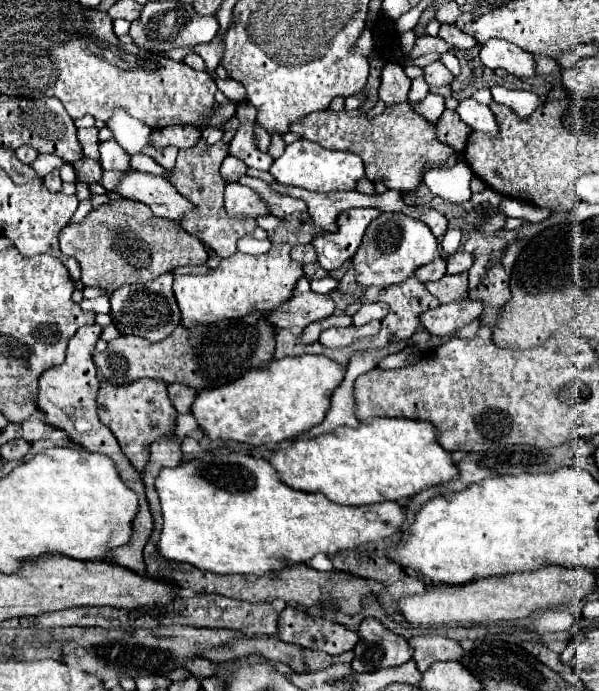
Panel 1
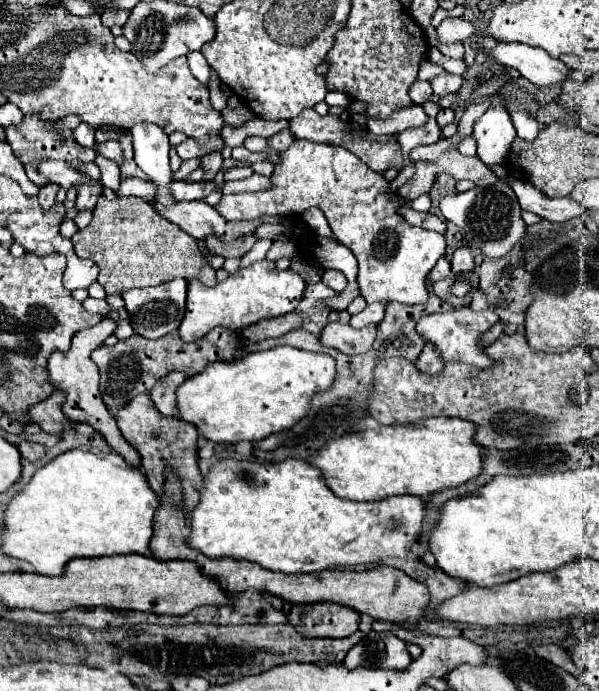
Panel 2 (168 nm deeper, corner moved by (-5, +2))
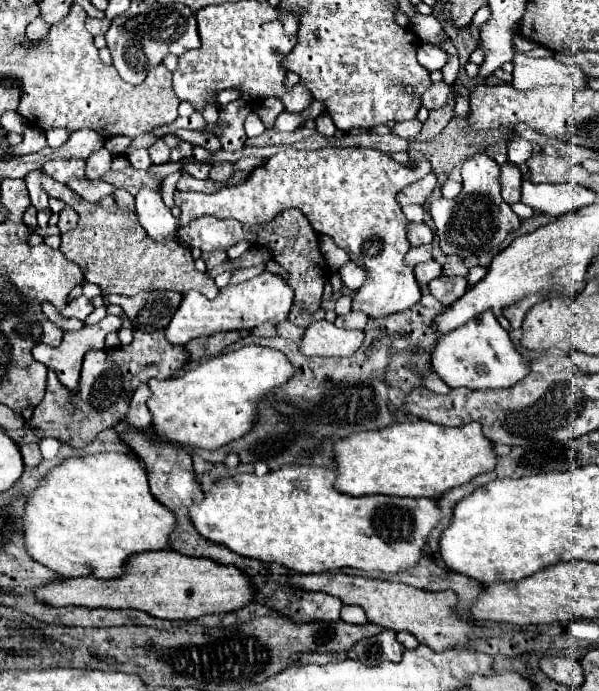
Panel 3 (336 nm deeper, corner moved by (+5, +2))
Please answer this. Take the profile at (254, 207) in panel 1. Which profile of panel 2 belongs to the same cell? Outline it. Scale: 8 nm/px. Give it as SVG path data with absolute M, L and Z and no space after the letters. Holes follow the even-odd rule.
M293 140L281 154L271 176L273 188L263 192L241 192L223 196L215 210L225 220L255 220L263 216L293 216L319 206L333 230L333 236L351 248L359 260L357 284L361 296L371 302L427 302L427 274L445 254L445 236L433 230L411 226L397 214L397 202L387 198L389 182L381 172L371 170L359 156L341 146Z

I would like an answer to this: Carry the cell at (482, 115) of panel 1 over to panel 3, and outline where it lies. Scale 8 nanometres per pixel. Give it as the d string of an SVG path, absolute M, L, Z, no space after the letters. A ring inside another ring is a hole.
M473 154L461 168L463 188L453 200L455 204L431 204L431 216L437 226L439 248L443 254L457 254L461 258L479 256L499 246L505 236L519 228L519 216L501 198L499 164L487 154Z

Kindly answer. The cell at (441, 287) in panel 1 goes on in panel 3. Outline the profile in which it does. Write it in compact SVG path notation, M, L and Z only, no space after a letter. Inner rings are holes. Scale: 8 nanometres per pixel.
M439 276L433 282L429 282L431 294L445 306L451 306L455 300L459 300L467 290L467 278L459 276Z

